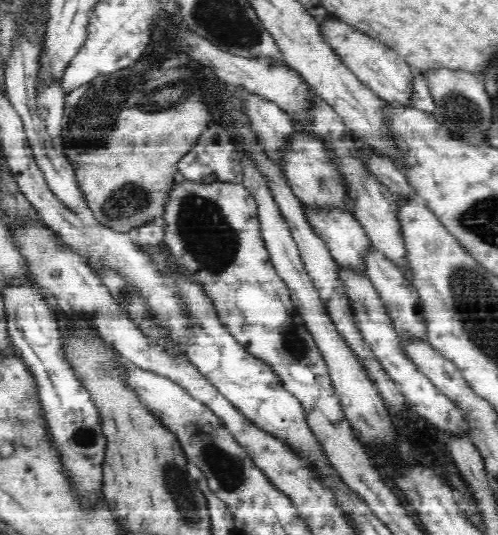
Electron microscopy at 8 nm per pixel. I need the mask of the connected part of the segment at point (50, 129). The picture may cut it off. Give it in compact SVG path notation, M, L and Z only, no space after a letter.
M59 82L51 84L47 90L41 92L39 100L36 100L38 118L43 123L45 136L49 137L51 145L57 150L61 144L62 117L64 114L64 95Z

